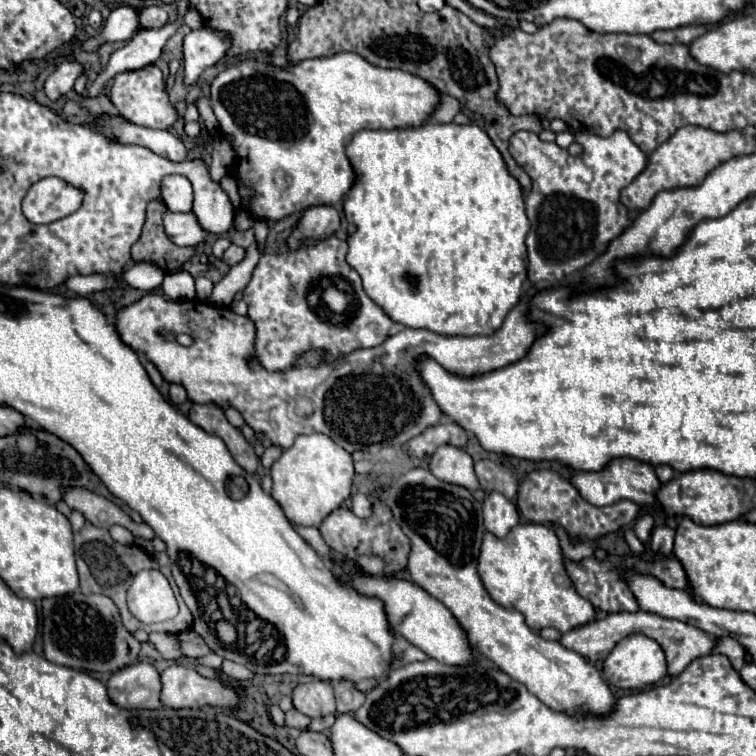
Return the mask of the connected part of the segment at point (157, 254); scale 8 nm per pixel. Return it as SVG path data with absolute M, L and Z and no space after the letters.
M152 200L148 204L146 224L142 230L140 240L132 246L132 260L134 262L152 262L162 272L178 272L182 270L184 262L196 254L196 248L178 248L164 232L164 214L166 206L162 200Z

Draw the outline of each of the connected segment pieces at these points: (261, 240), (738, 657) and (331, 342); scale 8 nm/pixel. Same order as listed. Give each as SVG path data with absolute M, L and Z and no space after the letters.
M258 220L256 221L253 229L255 233L255 239L259 247L263 250L265 248L265 243L269 232L267 223L264 222L264 220Z
M720 638L720 642L714 648L714 652L726 654L736 670L740 670L744 666L744 648L736 640L732 640L732 638Z
M336 236L322 240L314 246L304 246L296 252L284 254L262 254L260 262L252 274L252 280L244 288L244 302L248 304L248 316L256 324L256 356L260 364L274 372L290 368L300 352L308 348L322 348L330 356L338 358L358 348L374 348L380 346L388 338L388 330L392 320L384 314L384 310L372 302L364 290L360 276L346 262L348 244Z

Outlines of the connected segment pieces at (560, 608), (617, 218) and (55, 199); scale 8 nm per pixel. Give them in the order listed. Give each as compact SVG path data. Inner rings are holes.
M518 524L504 538L486 532L478 558L478 574L492 600L522 612L532 630L556 628L558 632L570 632L596 620L594 606L576 592L566 572L558 536L544 524Z
M526 130L516 132L508 146L516 164L522 164L532 180L526 196L526 214L532 224L526 238L528 280L532 284L552 286L568 280L606 250L608 242L630 224L628 210L620 204L620 190L646 168L646 154L624 130L616 130L610 138L588 136L586 132L574 136L582 146L586 140L580 156L568 154L554 142L542 142Z
M60 178L34 182L22 202L24 216L34 224L50 224L82 206L84 192Z

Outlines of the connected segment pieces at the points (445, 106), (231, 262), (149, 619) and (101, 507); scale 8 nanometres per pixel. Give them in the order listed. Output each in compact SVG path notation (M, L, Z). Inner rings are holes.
M444 96L444 98L440 100L440 106L436 108L436 112L432 114L432 118L434 118L436 122L448 124L448 122L452 122L454 116L456 116L458 112L462 112L462 110L464 110L464 106L462 106L454 96Z
M230 244L230 248L224 252L222 262L228 264L228 266L236 266L238 262L244 260L244 256L246 256L246 250L244 250L244 248L240 248L240 246L236 246L236 244Z
M142 570L128 588L128 610L142 622L154 624L176 616L178 602L160 570Z
M64 488L62 498L70 508L80 510L88 522L100 528L110 528L112 524L120 524L128 528L134 534L134 538L144 538L144 540L154 538L154 532L148 524L144 522L136 524L124 510L120 510L116 504L112 504L104 496L90 492L88 488Z

